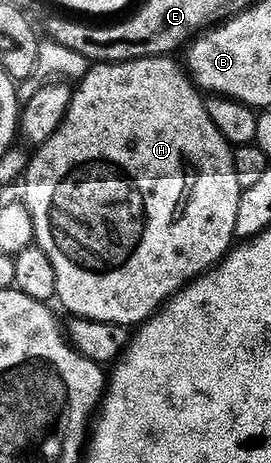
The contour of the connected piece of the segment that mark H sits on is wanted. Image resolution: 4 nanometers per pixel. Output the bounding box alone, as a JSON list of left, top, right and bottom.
[22,57,241,328]

